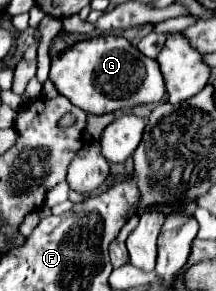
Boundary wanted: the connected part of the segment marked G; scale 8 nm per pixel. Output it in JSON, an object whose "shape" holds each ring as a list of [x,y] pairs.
{"shape":[[[99,35],[77,41],[65,51],[53,55],[51,73],[59,95],[67,97],[73,105],[89,115],[103,115],[117,109],[127,109],[143,103],[155,103],[165,93],[165,83],[155,59],[143,57],[125,37]]]}

